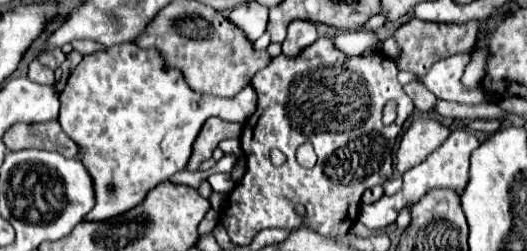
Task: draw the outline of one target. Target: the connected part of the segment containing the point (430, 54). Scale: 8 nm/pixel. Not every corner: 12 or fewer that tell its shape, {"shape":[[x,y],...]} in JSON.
{"shape":[[411,19],[395,33],[397,69],[425,75],[469,51],[479,31]]}

